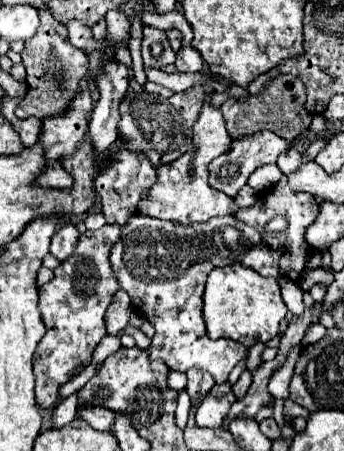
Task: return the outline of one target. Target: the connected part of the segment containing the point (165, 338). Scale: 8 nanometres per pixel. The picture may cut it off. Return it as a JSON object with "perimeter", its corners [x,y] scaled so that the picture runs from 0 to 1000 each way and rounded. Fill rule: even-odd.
{"perimeter":[[[390,475],[378,492],[355,506],[349,532],[320,554],[320,585],[331,612],[355,643],[372,647],[384,674],[413,701],[448,723],[453,741],[430,767],[436,798],[471,798],[494,820],[547,825],[552,816],[610,825],[628,851],[663,843],[669,820],[709,798],[715,767],[669,754],[616,754],[599,741],[599,714],[587,705],[587,647],[599,625],[599,590],[657,590],[674,581],[703,581],[738,590],[762,612],[808,612],[808,576],[820,554],[785,554],[756,537],[756,523],[733,514],[709,492],[680,479],[610,483],[610,492],[570,492],[558,501],[523,501],[523,492],[436,483]],[[645,501],[680,501],[698,514],[698,532],[727,545],[703,545],[680,568],[645,572],[640,528],[622,510]],[[599,541],[610,554],[599,554]]]}

